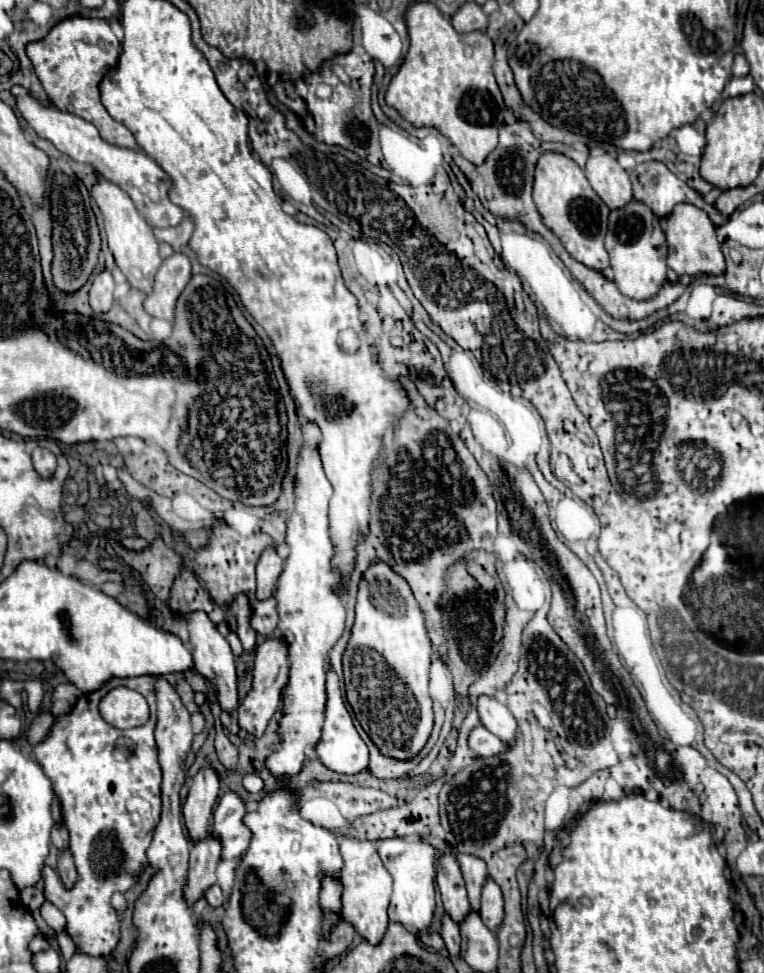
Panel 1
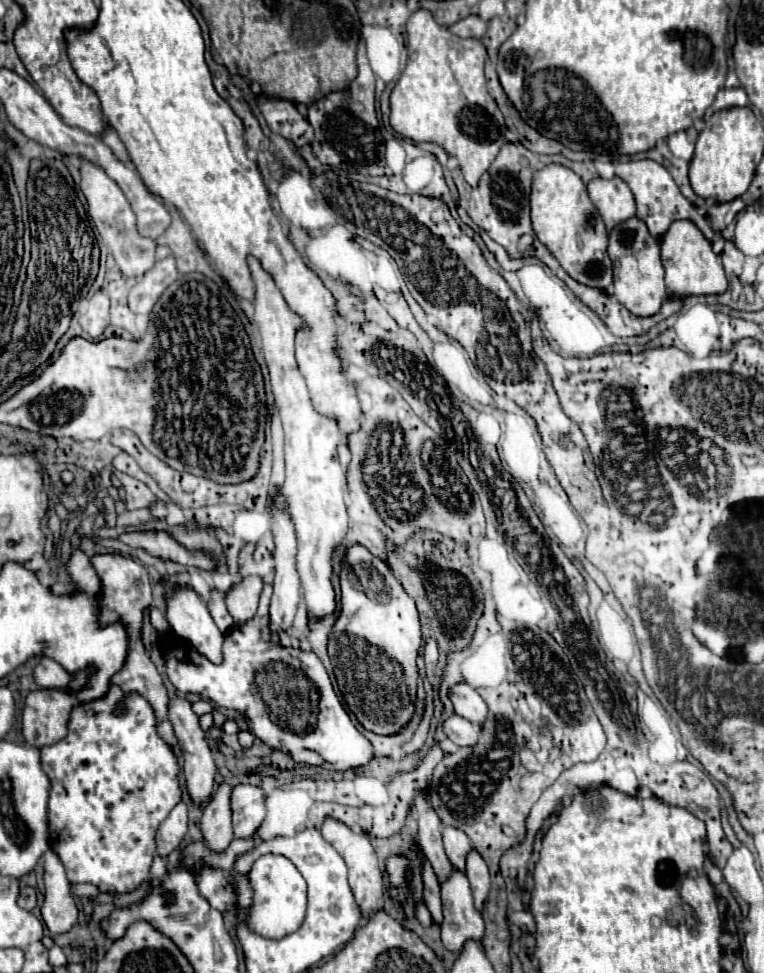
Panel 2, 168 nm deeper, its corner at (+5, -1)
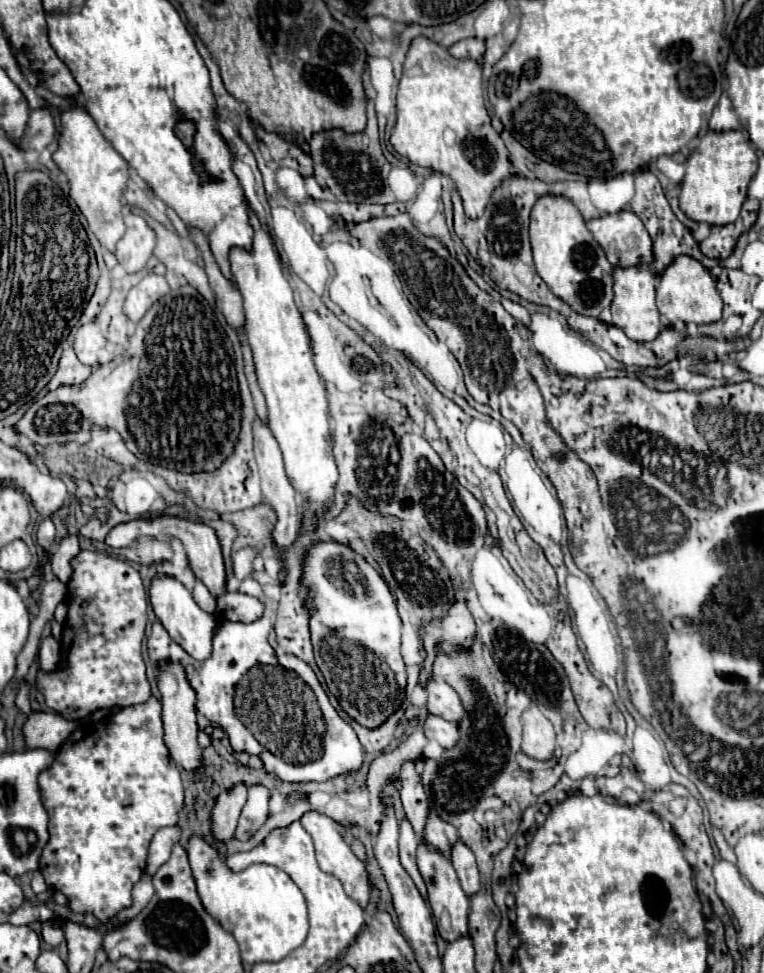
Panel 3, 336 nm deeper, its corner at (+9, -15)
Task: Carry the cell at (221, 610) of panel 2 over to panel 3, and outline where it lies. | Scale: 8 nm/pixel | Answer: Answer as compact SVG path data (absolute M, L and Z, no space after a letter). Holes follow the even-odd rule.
M196 580L196 584L194 584L194 590L192 590L192 596L194 596L194 600L196 600L196 604L200 606L200 608L204 608L206 612L214 612L216 610L216 600L210 596L210 592L206 590L206 586L200 582L200 580Z

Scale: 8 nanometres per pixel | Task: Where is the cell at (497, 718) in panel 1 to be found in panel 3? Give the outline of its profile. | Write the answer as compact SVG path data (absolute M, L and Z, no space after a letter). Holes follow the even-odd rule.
M438 678L428 680L424 688L428 692L428 702L426 702L428 712L458 724L458 720L464 716L464 708L460 704L460 698L454 692L454 688L448 686L444 680L438 680Z

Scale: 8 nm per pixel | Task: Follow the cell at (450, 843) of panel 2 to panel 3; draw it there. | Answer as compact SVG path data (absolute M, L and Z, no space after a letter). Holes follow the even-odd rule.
M428 812L424 836L426 836L426 842L430 842L434 848L438 848L446 856L450 856L450 850L458 840L456 828L450 822L442 820L440 816L434 816L434 812Z

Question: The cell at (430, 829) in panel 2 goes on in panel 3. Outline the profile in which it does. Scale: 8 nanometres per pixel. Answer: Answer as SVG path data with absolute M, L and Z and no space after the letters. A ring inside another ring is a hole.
M410 760L404 762L398 780L400 780L400 798L404 804L406 818L412 822L414 830L422 834L426 816L428 816L428 802L420 782L420 774L416 770L416 762L410 762Z

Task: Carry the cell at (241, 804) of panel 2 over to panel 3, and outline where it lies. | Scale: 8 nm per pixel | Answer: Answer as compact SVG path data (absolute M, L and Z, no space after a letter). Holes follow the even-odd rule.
M254 784L248 788L248 802L240 814L238 826L236 826L236 838L248 840L268 818L268 800L270 790L262 784Z

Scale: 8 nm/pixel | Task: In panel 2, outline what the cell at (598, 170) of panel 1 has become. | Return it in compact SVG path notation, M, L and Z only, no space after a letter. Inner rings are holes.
M618 176L592 178L588 182L588 194L598 212L602 214L602 220L608 230L636 214L634 196L628 184Z

